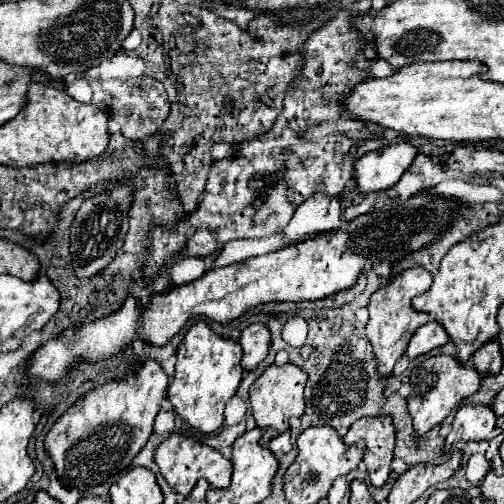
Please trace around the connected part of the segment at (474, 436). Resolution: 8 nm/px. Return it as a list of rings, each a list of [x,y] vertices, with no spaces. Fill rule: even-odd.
[[[461,406],[451,424],[451,436],[455,440],[491,440],[499,432],[503,432],[501,420],[491,412],[489,406]]]

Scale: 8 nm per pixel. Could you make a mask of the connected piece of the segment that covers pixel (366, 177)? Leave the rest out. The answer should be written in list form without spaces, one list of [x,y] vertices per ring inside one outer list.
[[[407,142],[391,144],[387,148],[363,154],[353,164],[353,178],[357,182],[357,190],[361,194],[369,194],[391,188],[409,168],[415,154],[417,148]]]

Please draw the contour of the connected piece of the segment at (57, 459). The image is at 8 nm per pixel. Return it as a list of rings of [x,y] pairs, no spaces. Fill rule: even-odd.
[[[155,360],[137,364],[127,378],[109,382],[79,398],[49,430],[45,452],[55,464],[55,474],[65,488],[87,492],[113,474],[129,468],[153,432],[153,420],[167,390],[167,376]]]

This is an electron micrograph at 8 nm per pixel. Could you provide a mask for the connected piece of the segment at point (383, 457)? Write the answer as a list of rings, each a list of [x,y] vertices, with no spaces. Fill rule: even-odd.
[[[379,416],[371,420],[371,430],[367,432],[367,452],[363,462],[367,464],[369,480],[375,488],[381,488],[391,474],[391,458],[395,448],[395,428],[389,416]]]

